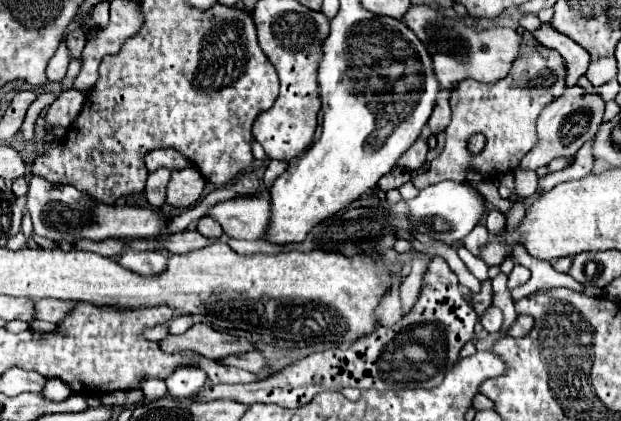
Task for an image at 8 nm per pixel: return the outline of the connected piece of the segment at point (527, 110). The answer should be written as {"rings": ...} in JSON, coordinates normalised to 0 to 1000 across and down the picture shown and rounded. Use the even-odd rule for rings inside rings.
{"rings":[[[844,76],[844,105],[834,143],[821,176],[799,200],[773,200],[763,190],[747,190],[728,214],[725,252],[728,285],[718,304],[718,347],[712,366],[692,385],[692,404],[673,413],[667,428],[670,447],[686,447],[712,428],[747,432],[754,404],[767,404],[786,418],[805,418],[821,404],[831,404],[837,380],[860,352],[863,337],[863,280],[895,233],[908,219],[911,152],[908,138],[886,114],[866,114],[853,76]],[[776,314],[783,323],[783,347],[770,371],[760,371],[750,352],[750,337],[760,318]]]}

